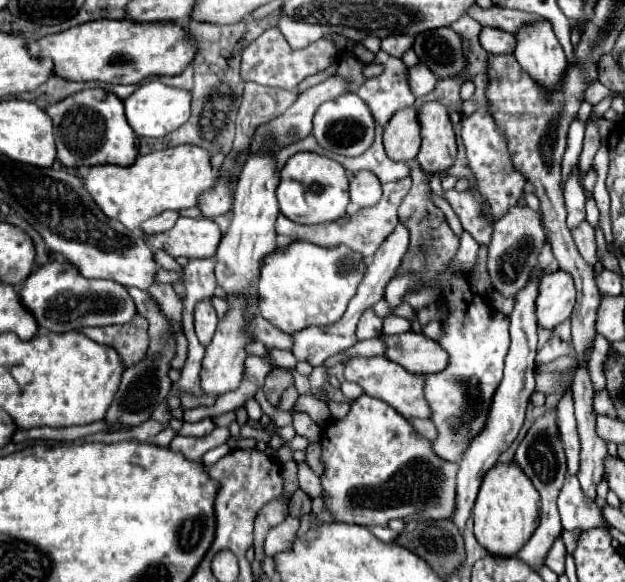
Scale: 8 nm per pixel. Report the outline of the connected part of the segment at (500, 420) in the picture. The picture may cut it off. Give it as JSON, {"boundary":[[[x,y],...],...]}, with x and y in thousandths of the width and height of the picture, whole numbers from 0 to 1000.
{"boundary":[[[846,483],[843,493],[827,507],[824,514],[824,531],[818,538],[818,596],[808,617],[808,648],[792,675],[789,686],[789,699],[782,706],[782,727],[776,730],[776,741],[770,747],[763,747],[763,754],[757,754],[757,765],[750,768],[750,775],[744,775],[738,796],[734,796],[734,813],[731,813],[731,857],[728,857],[728,878],[722,895],[741,909],[766,833],[773,826],[773,816],[779,813],[779,806],[786,806],[798,782],[824,758],[834,730],[837,730],[837,716],[840,716],[840,699],[846,692],[850,675],[856,672],[856,603],[859,603],[859,548],[853,541],[853,514],[859,507],[859,486],[862,483]]]}

